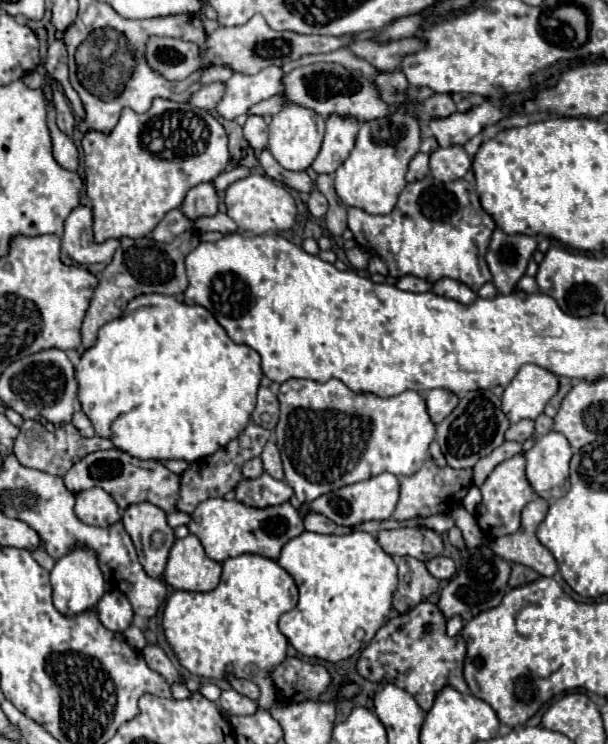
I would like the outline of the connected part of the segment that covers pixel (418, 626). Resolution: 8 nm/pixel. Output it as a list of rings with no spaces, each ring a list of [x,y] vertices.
[[[432,602],[418,604],[412,612],[388,620],[370,644],[362,650],[356,668],[358,674],[370,682],[392,682],[398,688],[410,692],[418,706],[428,712],[434,704],[436,694],[450,686],[462,694],[468,692],[468,686],[462,676],[462,664],[466,656],[466,642],[458,634],[454,638],[446,636],[446,620],[440,616],[440,610]]]

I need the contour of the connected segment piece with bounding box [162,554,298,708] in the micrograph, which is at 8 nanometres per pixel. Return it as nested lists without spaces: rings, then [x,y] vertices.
[[[240,554],[234,558],[228,558],[224,562],[224,572],[220,584],[210,592],[186,592],[176,590],[164,608],[164,636],[168,644],[174,648],[180,664],[196,676],[202,678],[224,678],[226,672],[232,672],[240,678],[252,680],[260,688],[258,704],[262,708],[270,708],[276,702],[276,694],[272,688],[272,680],[268,672],[284,662],[288,640],[278,630],[278,620],[284,612],[292,610],[298,602],[298,588],[292,580],[292,576],[274,560],[268,560],[258,554]]]

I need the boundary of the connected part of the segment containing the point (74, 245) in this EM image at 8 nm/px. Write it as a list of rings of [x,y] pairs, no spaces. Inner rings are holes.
[[[78,206],[66,218],[62,234],[62,250],[70,256],[72,262],[80,266],[108,264],[118,246],[120,246],[118,240],[106,240],[102,244],[94,242],[90,206]]]

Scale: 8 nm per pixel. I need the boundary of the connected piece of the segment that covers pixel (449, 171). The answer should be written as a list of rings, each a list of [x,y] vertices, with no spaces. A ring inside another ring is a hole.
[[[462,146],[438,148],[436,152],[430,154],[430,170],[436,180],[438,180],[438,176],[446,176],[444,182],[464,178],[464,174],[470,170],[470,166],[472,166],[472,160]]]

